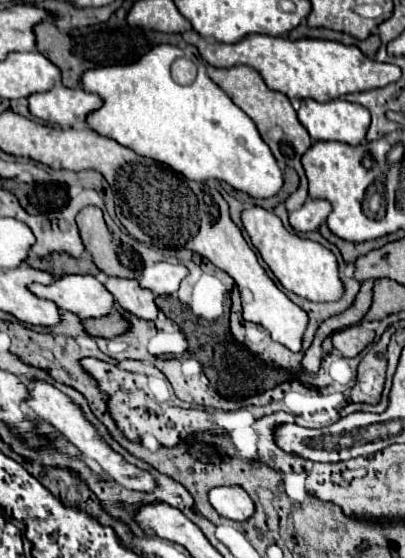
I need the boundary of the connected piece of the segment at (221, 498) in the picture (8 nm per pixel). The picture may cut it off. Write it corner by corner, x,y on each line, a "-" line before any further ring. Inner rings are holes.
219,486
209,492
209,502
219,516
245,522
253,516
255,506
241,486

